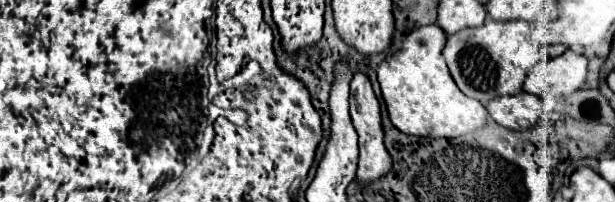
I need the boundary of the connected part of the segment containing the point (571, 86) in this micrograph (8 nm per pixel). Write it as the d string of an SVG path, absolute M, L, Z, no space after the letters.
M566 50L558 58L538 62L526 76L524 90L538 94L538 86L556 96L568 96L584 86L588 60L582 54Z

